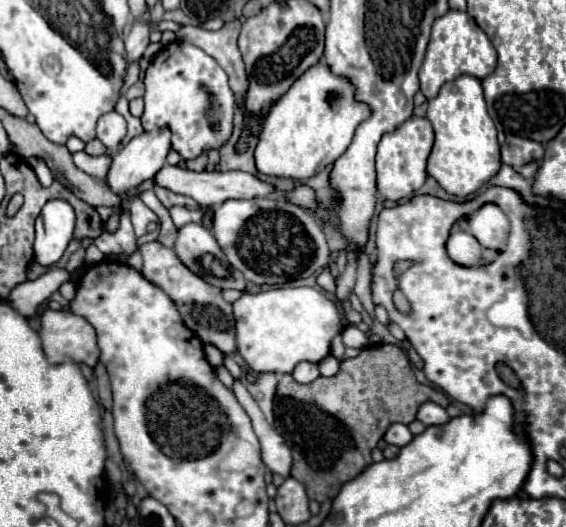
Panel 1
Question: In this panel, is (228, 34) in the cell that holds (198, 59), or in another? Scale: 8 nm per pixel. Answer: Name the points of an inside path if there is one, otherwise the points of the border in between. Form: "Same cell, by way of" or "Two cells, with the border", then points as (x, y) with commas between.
Two cells, with the border (177, 39), (198, 46), (198, 48), (201, 48), (206, 54), (214, 58), (224, 69), (230, 88), (235, 96), (236, 108)

